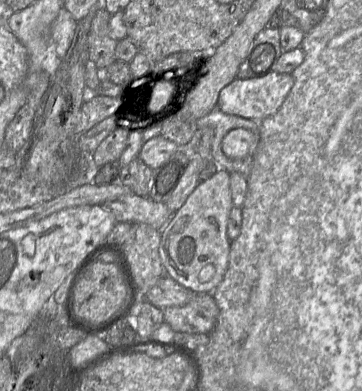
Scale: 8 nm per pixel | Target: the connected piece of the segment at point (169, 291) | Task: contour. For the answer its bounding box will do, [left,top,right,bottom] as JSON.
[144,274,194,309]

